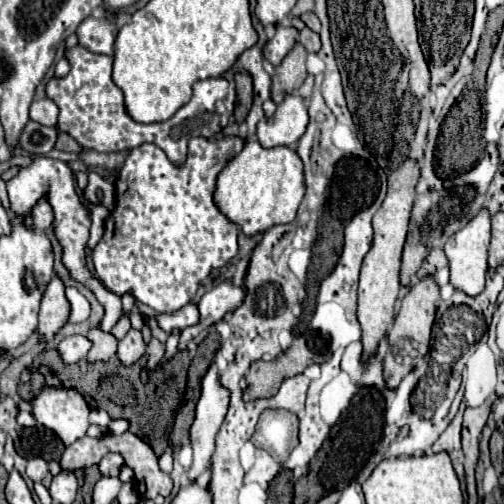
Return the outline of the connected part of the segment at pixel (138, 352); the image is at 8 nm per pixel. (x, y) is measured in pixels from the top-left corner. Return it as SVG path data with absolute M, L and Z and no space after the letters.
M129 330L127 336L119 342L117 358L121 360L123 366L131 366L131 364L135 364L145 352L147 352L147 344L143 342L141 332L137 332L137 330Z

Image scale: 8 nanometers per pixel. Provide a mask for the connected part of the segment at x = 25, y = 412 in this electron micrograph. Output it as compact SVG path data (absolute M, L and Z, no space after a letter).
M20 403L18 406L20 407L16 418L18 424L22 427L34 427L36 425L36 420L33 417L30 408L23 408L23 403Z

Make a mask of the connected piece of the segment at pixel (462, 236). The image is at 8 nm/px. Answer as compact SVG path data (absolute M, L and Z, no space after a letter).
M481 210L475 218L471 218L459 232L455 232L445 244L445 256L449 260L451 284L457 290L463 290L469 296L477 296L485 288L485 272L487 272L487 248L491 237L491 216L487 210Z

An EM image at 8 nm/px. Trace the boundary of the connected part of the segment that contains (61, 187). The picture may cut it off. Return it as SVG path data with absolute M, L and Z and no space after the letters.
M47 156L35 158L29 166L21 168L19 174L7 182L7 194L9 194L11 210L19 212L19 214L27 214L35 206L35 202L39 202L39 198L43 198L43 196L47 196L51 200L53 214L55 214L53 228L55 228L55 234L57 234L57 238L63 246L63 264L67 266L71 276L75 280L83 282L87 288L91 288L95 292L97 300L105 306L105 322L107 322L105 326L115 326L115 322L121 318L121 298L115 296L113 292L109 292L107 288L103 288L103 282L93 278L89 274L89 270L85 268L83 248L87 246L87 240L89 240L91 216L89 216L89 210L83 206L81 198L75 192L75 182L73 182L71 168L65 162L53 160L53 158L47 158Z

